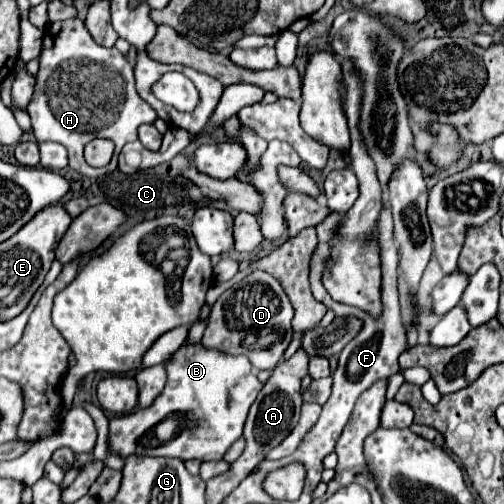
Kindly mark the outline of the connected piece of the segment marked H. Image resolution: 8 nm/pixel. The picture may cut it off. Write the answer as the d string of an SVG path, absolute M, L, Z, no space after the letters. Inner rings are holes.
M67 19L49 23L43 35L43 49L39 55L39 73L33 99L27 107L33 135L41 141L61 143L69 151L69 167L87 177L101 177L117 167L121 147L137 139L137 127L153 123L157 113L135 91L133 67L115 47L101 47L93 41L81 19ZM95 139L109 139L115 145L109 165L95 169L83 159L83 147Z

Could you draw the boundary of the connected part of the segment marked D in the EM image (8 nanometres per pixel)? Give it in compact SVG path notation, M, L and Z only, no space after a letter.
M253 271L215 301L209 325L203 333L203 345L233 355L245 355L255 369L273 369L291 343L291 319L293 307L279 281L265 271Z

